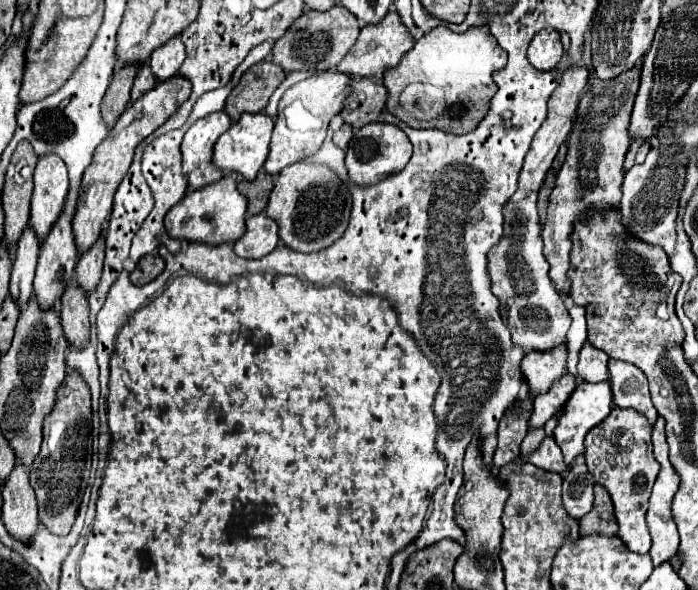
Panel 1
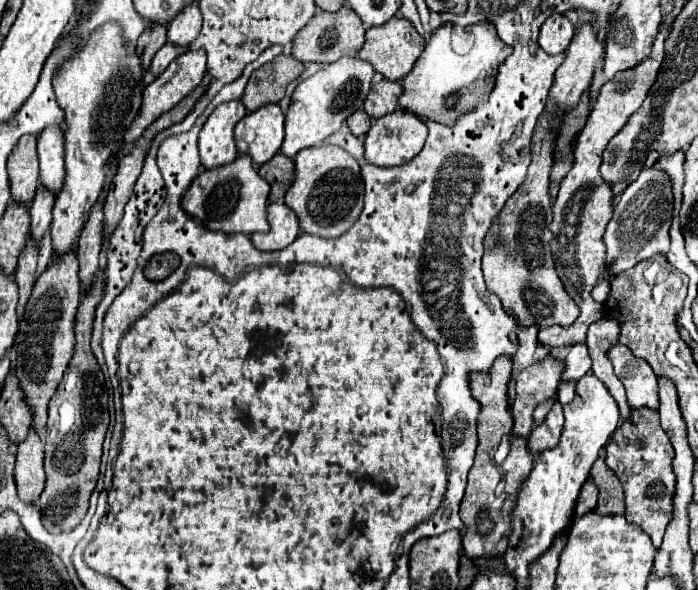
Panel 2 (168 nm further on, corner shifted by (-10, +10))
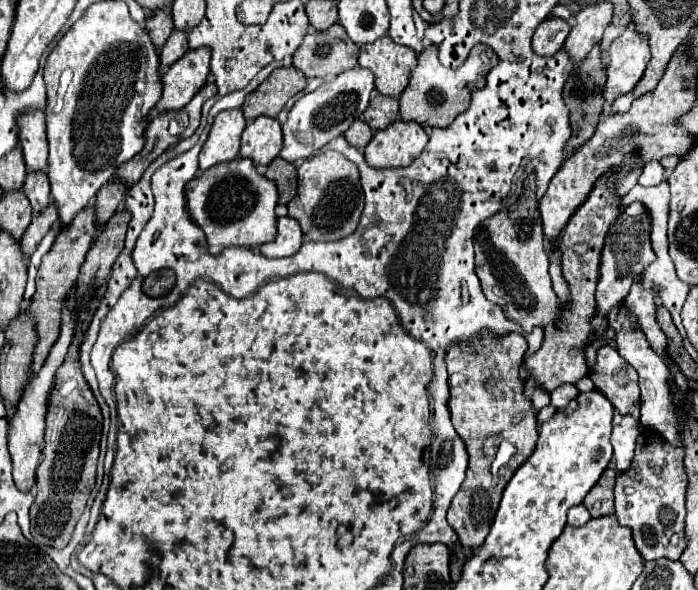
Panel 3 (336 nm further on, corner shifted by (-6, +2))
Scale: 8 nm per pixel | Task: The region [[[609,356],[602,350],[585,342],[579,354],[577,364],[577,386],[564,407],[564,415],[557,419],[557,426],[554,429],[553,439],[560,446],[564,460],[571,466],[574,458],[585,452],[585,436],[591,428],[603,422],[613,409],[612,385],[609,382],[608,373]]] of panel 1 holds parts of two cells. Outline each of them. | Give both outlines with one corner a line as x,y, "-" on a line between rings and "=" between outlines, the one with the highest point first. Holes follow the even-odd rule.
585,342
577,364
578,380
592,383
609,380
608,362
609,356
605,352
592,346
590,342
=
578,380
576,388
567,398
563,407
564,415
562,415
562,418
557,419
553,439
560,446
566,464
571,466
574,458
585,452
585,436
588,431
610,415
614,407
612,385
609,380
595,383

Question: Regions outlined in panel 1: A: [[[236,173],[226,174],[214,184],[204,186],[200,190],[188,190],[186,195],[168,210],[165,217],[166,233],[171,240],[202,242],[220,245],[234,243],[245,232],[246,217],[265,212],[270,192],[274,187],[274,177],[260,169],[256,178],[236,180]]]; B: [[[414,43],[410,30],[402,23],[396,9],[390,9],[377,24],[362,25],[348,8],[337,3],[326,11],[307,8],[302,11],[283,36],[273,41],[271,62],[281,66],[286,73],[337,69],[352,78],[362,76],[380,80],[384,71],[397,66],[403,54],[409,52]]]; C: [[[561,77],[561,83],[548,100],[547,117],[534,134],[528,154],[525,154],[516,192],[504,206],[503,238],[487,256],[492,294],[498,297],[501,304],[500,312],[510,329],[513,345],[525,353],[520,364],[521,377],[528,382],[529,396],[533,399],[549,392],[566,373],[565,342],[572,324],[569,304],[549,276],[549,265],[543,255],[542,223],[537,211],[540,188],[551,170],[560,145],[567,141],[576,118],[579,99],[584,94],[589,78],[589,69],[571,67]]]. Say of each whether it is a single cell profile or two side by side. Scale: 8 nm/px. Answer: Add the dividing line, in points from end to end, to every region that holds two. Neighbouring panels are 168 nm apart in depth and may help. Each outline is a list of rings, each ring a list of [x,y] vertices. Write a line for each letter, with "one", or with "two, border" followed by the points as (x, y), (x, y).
A: two, border (237, 182), (236, 188), (246, 201), (246, 216)
B: two, border (362, 25), (355, 41), (338, 62), (337, 68)
C: two, border (565, 343), (557, 345), (547, 352), (535, 352), (533, 350), (525, 354)

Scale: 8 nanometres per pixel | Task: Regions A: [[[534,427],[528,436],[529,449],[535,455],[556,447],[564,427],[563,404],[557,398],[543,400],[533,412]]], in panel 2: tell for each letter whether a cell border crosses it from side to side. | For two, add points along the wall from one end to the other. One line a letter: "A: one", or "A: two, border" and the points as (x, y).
A: two, border (555, 399), (542, 421), (534, 425)

